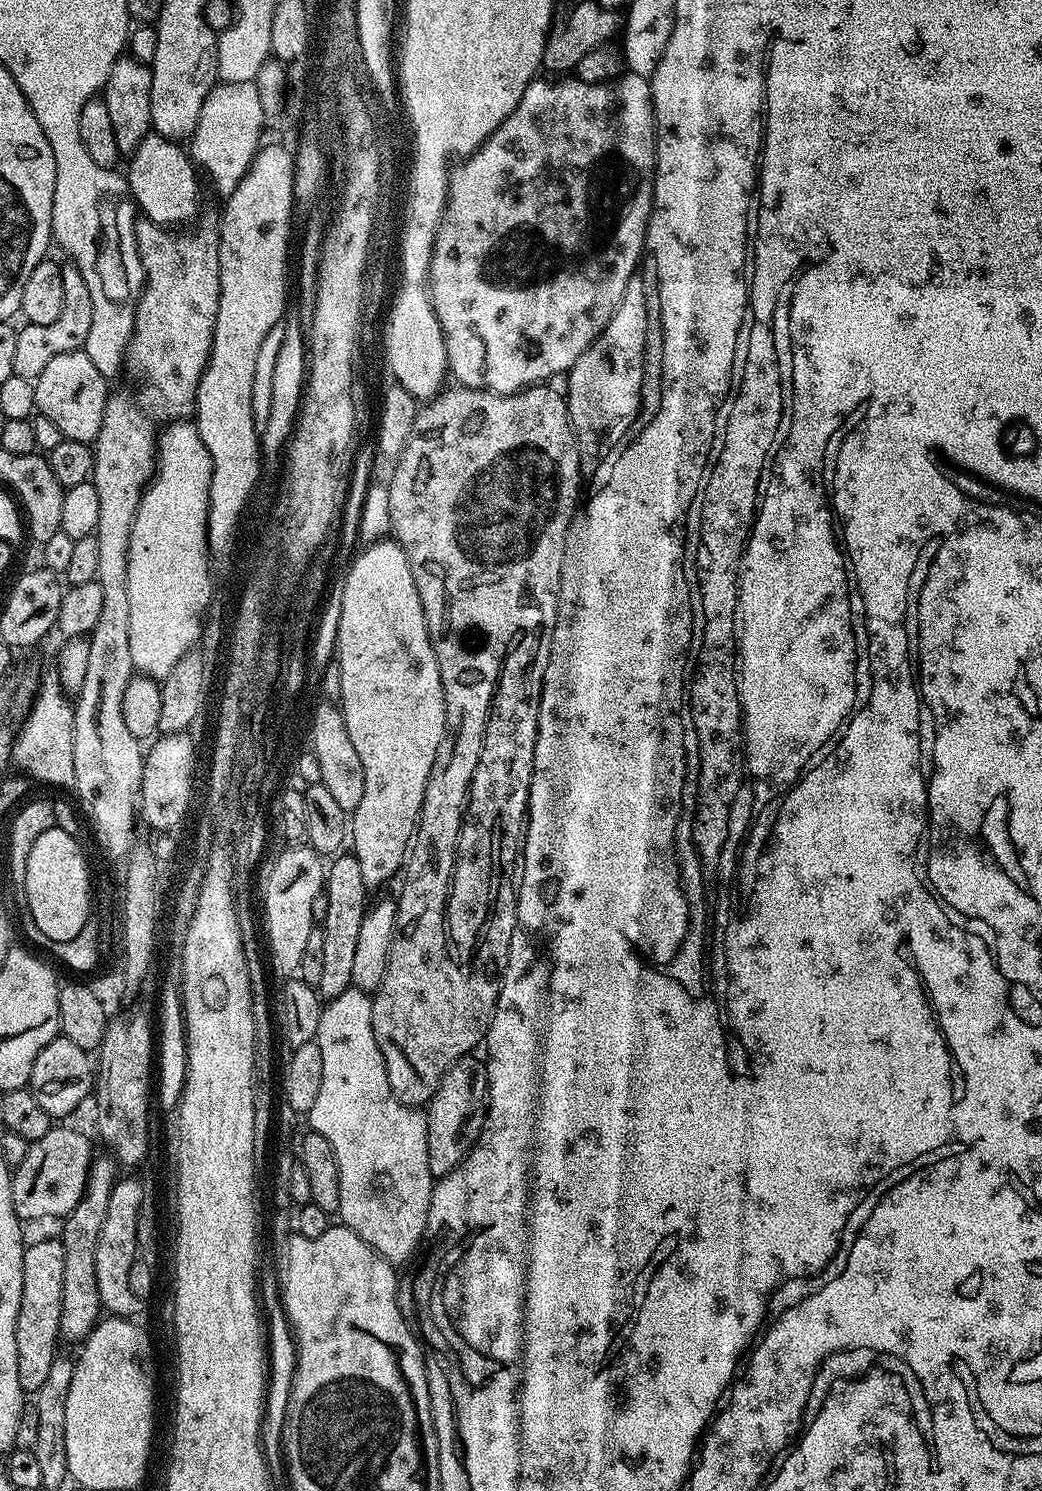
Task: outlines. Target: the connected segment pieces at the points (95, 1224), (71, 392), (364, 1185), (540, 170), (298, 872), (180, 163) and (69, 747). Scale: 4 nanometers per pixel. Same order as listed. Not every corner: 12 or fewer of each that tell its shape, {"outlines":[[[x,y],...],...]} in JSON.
{"outlines":[[[97,1155],[63,1217],[60,1339],[83,1342],[102,1316],[94,1249],[118,1179]],[[84,351],[58,354],[34,382],[36,412],[66,440],[102,430],[109,377]],[[372,996],[320,1009],[307,1127],[339,1219],[401,1266],[428,1231],[428,1117],[398,1102]],[[532,80],[449,171],[451,379],[563,377],[644,254],[651,83]],[[284,848],[264,880],[272,964],[288,978],[302,962],[326,864]],[[149,134],[126,171],[143,219],[188,226],[201,215],[198,168]],[[49,670],[12,743],[33,781],[71,789],[74,704]]]}

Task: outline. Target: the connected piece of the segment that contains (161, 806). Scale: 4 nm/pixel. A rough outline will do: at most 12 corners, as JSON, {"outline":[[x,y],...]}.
{"outline":[[188,732],[151,741],[138,812],[160,832],[194,804]]}

